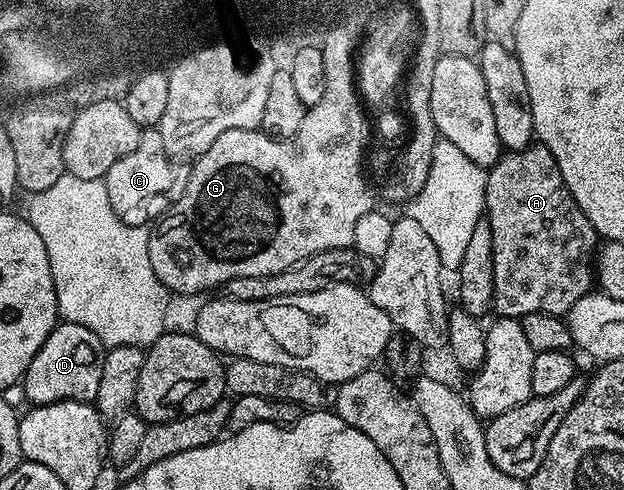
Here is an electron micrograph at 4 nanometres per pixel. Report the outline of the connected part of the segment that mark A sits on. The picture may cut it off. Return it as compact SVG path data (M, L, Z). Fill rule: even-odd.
M530 145L521 151L506 150L488 168L485 176L485 215L491 225L493 238L495 289L492 310L497 311L498 316L520 319L523 315L540 311L564 316L575 305L575 301L590 294L595 283L591 256L598 246L599 236L567 189L563 173L559 173L559 165L546 147Z

